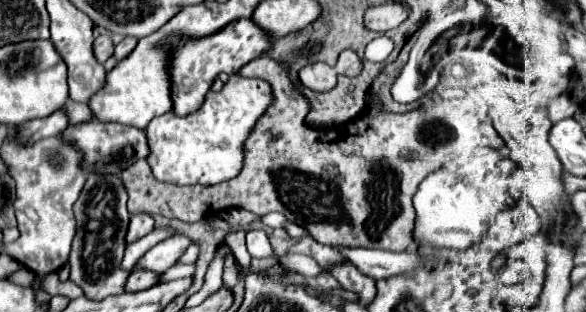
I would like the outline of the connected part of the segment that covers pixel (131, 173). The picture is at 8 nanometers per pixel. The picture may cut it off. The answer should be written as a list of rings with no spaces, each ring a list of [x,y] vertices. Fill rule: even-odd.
[[[260,56],[246,66],[240,68],[238,76],[244,78],[262,78],[272,88],[272,104],[254,124],[250,136],[244,142],[244,164],[236,178],[214,184],[214,186],[166,186],[160,184],[146,160],[134,162],[130,168],[122,172],[122,182],[128,192],[128,212],[130,214],[160,214],[166,218],[178,218],[182,222],[200,222],[204,214],[220,212],[226,208],[244,208],[258,216],[266,216],[270,212],[284,214],[290,222],[296,222],[308,230],[312,238],[322,244],[338,244],[338,246],[360,246],[360,248],[380,248],[392,252],[404,252],[414,248],[414,208],[412,196],[418,190],[420,182],[436,172],[452,152],[460,148],[476,148],[488,146],[500,150],[504,140],[492,128],[492,120],[488,118],[486,106],[478,104],[472,98],[452,98],[442,100],[440,106],[430,110],[412,110],[406,114],[390,114],[378,112],[374,108],[366,108],[364,114],[356,116],[348,124],[342,124],[332,130],[320,130],[306,124],[308,100],[292,86],[286,68],[268,56]]]

